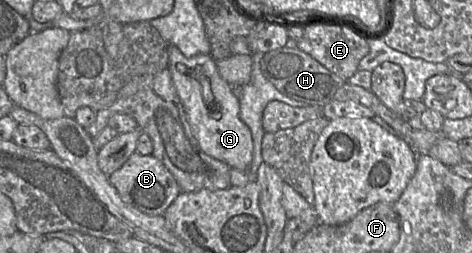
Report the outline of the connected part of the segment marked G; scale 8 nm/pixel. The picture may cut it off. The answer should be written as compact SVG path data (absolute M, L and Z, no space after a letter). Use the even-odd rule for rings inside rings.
M174 45L167 46L168 69L177 95L183 106L191 131L199 146L208 156L227 164L230 168L248 171L253 159L253 140L249 127L240 119L240 102L233 88L220 76L216 62L210 55L185 57ZM189 71L199 71L209 80L210 90L217 110L209 111L203 99L202 84L190 76Z

